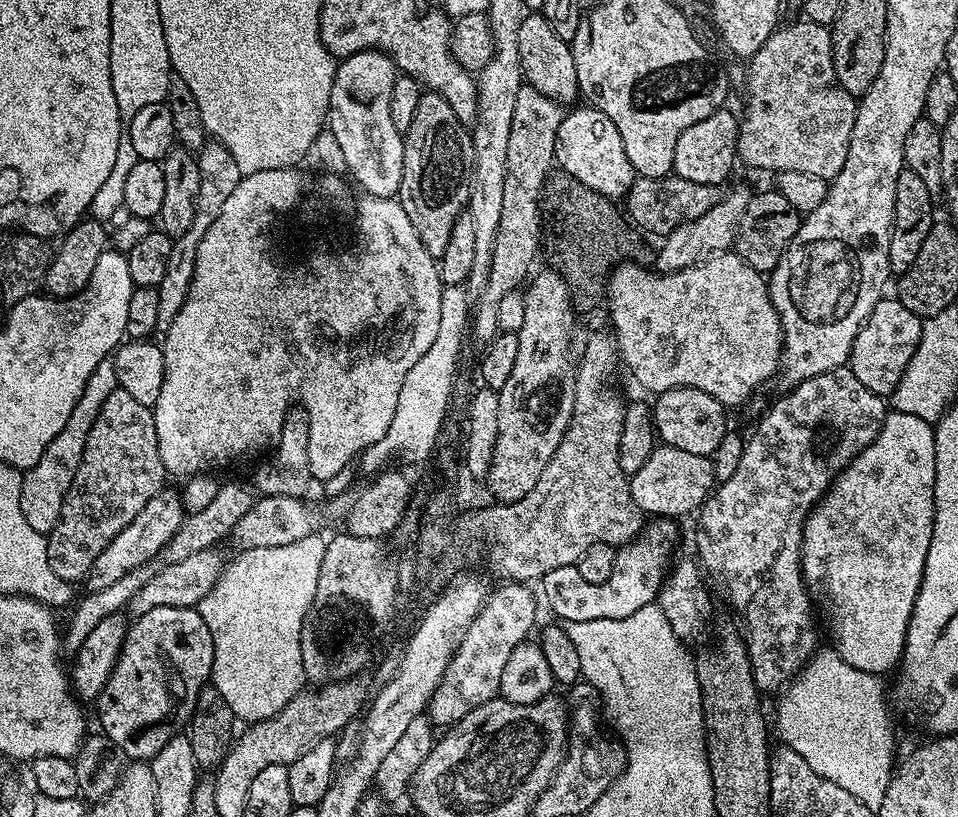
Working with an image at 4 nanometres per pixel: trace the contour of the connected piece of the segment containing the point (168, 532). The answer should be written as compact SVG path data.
M165 490L154 494L154 498L150 498L146 506L142 506L138 518L134 518L134 522L126 526L126 530L122 530L122 534L118 534L118 538L114 538L114 542L110 542L106 550L102 550L102 554L98 554L98 562L94 562L86 577L87 591L106 590L106 586L118 582L118 578L123 578L136 566L142 566L142 562L150 562L150 558L157 556L162 546L166 546L166 542L174 538L178 526L185 519L184 506L175 491L172 493L171 490Z

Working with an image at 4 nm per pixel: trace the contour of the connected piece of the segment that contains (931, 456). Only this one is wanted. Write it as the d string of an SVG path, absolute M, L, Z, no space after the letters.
M895 410L889 411L884 417L882 426L870 442L870 446L862 449L856 457L834 477L831 486L824 497L816 503L812 513L804 523L804 537L802 538L802 550L800 551L800 568L804 571L804 579L808 586L808 595L824 611L828 619L828 632L832 635L834 650L850 666L854 666L863 672L873 674L885 674L899 665L904 655L904 643L906 642L906 630L910 626L910 614L914 610L914 602L918 598L918 592L922 586L922 574L926 566L926 554L930 554L930 538L934 534L934 470L936 469L936 455L934 454L934 442L936 441L936 429L926 423L915 414L902 414Z

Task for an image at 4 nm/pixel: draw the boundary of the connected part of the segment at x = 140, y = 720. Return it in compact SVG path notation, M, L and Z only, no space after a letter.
M158 606L146 614L135 617L127 625L124 633L124 645L118 654L118 662L101 690L94 707L100 715L103 735L120 747L125 757L136 762L151 761L166 746L174 734L174 728L168 720L176 724L179 720L187 721L191 717L198 694L209 683L214 662L214 638L210 626L196 608L179 608L178 606Z

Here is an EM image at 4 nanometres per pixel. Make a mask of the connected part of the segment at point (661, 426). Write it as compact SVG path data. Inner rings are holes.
M671 388L659 393L655 400L656 404L651 405L651 410L656 423L656 435L663 443L674 446L678 450L687 450L689 454L711 457L712 452L718 450L718 442L722 442L722 438L730 430L728 416L724 413L727 412L726 406L722 402L718 402L718 398L706 394L706 390Z

